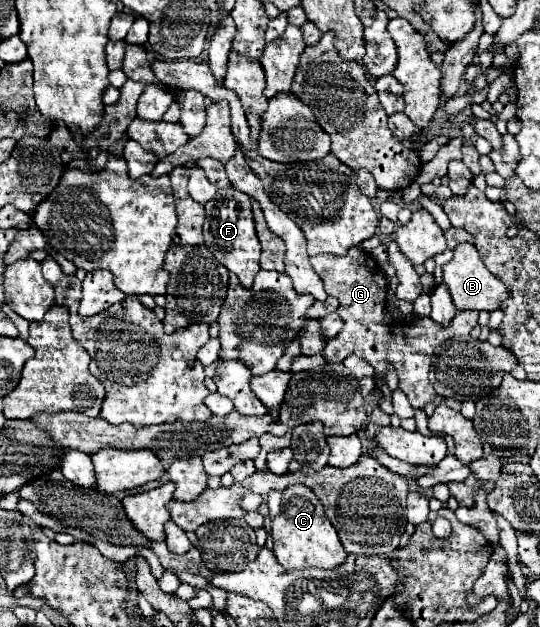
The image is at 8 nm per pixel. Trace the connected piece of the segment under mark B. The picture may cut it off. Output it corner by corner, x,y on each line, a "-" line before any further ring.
458,244
454,248
454,258
442,268
444,270
444,282
450,288
454,306
458,310
498,310
500,304
508,298
508,290
506,286
492,274
486,270
480,254
476,252
474,244

